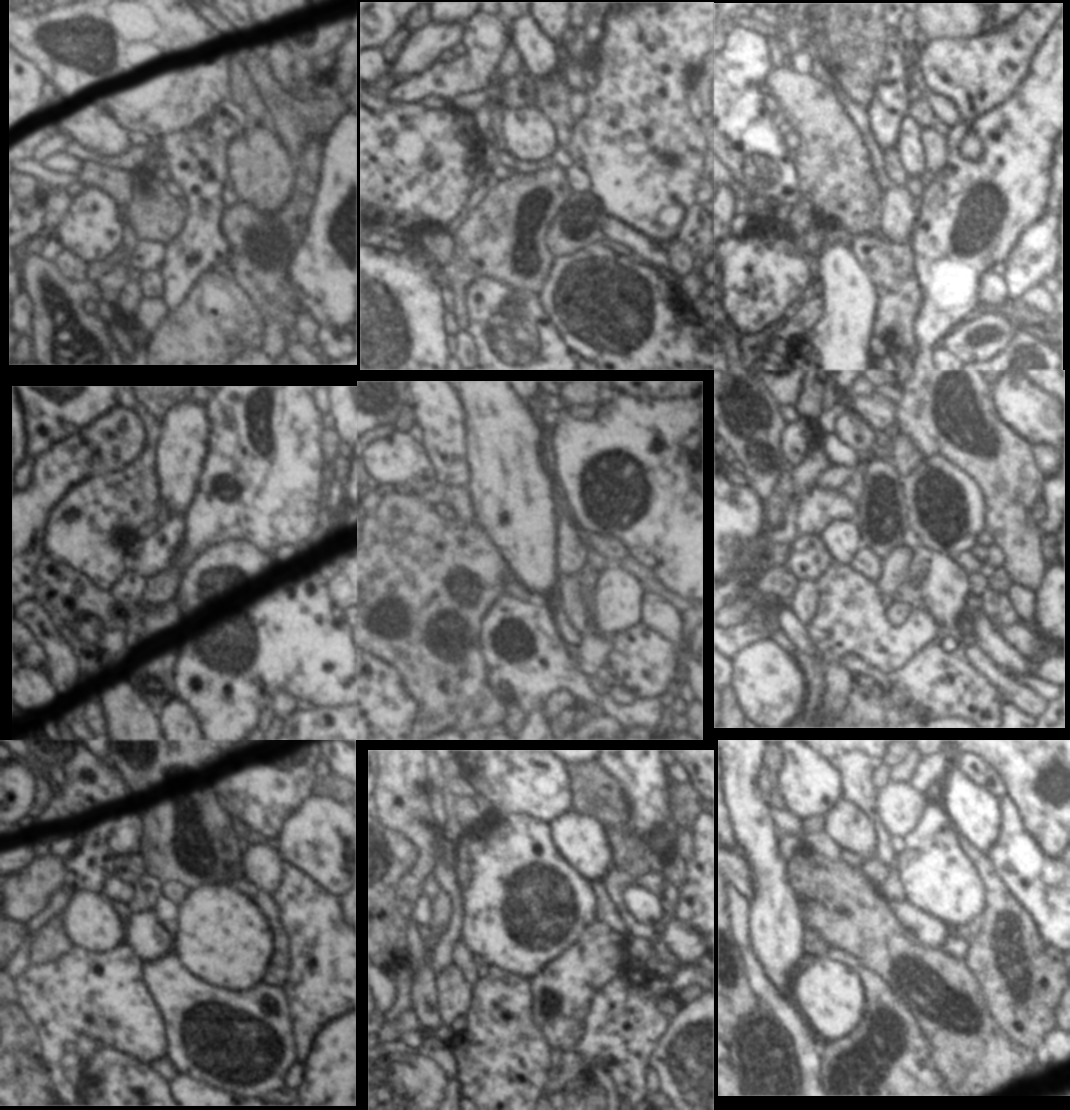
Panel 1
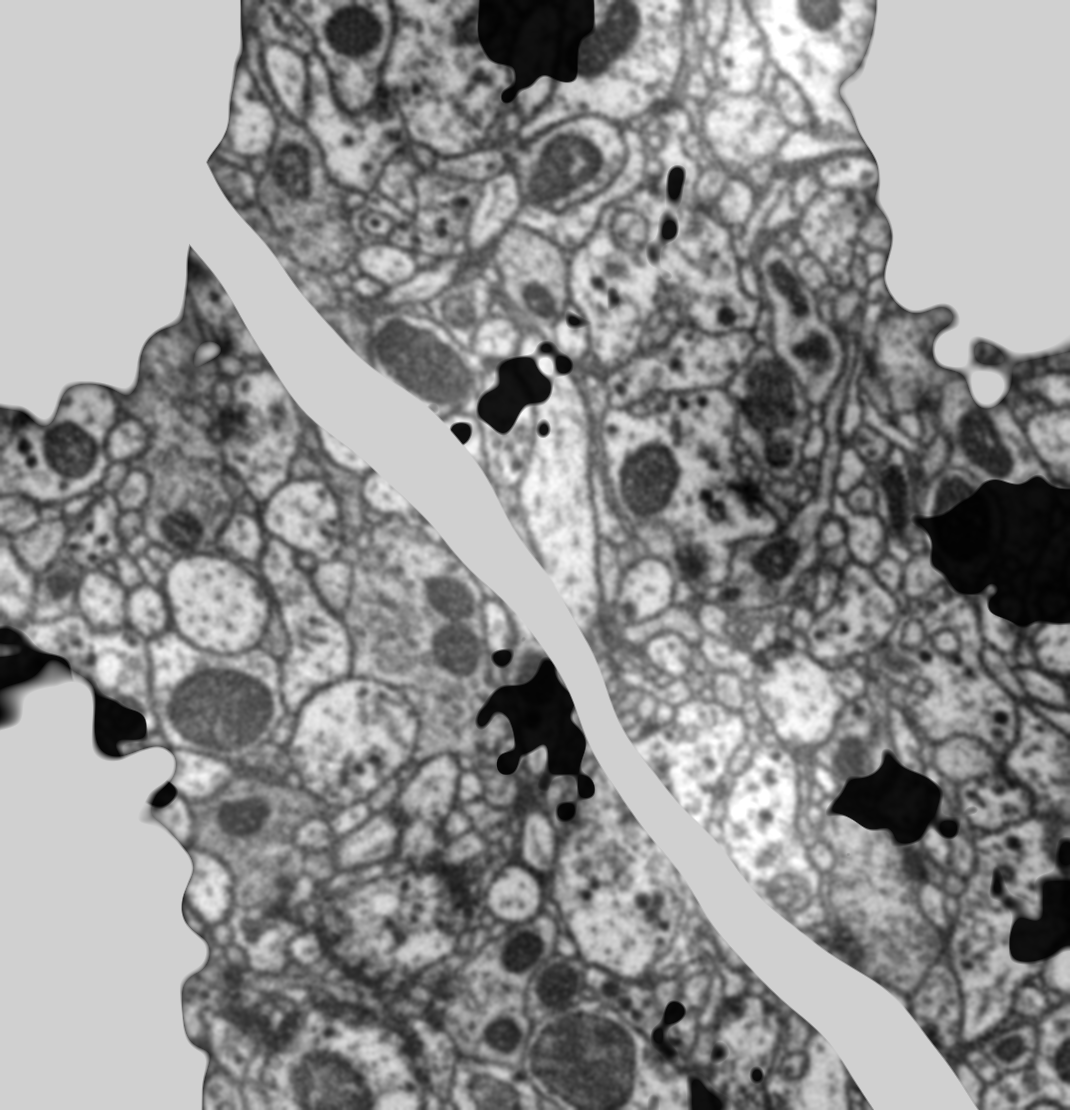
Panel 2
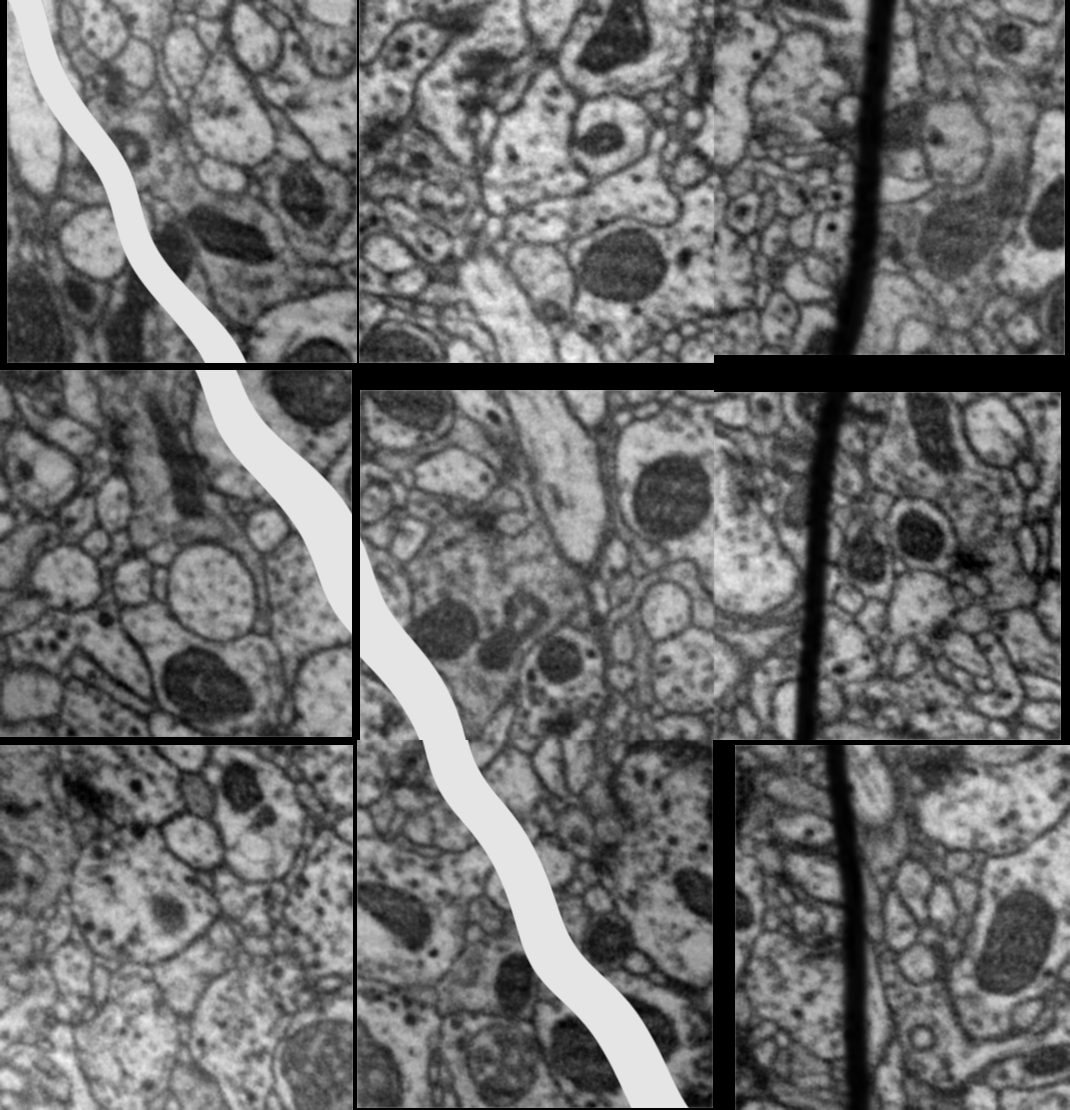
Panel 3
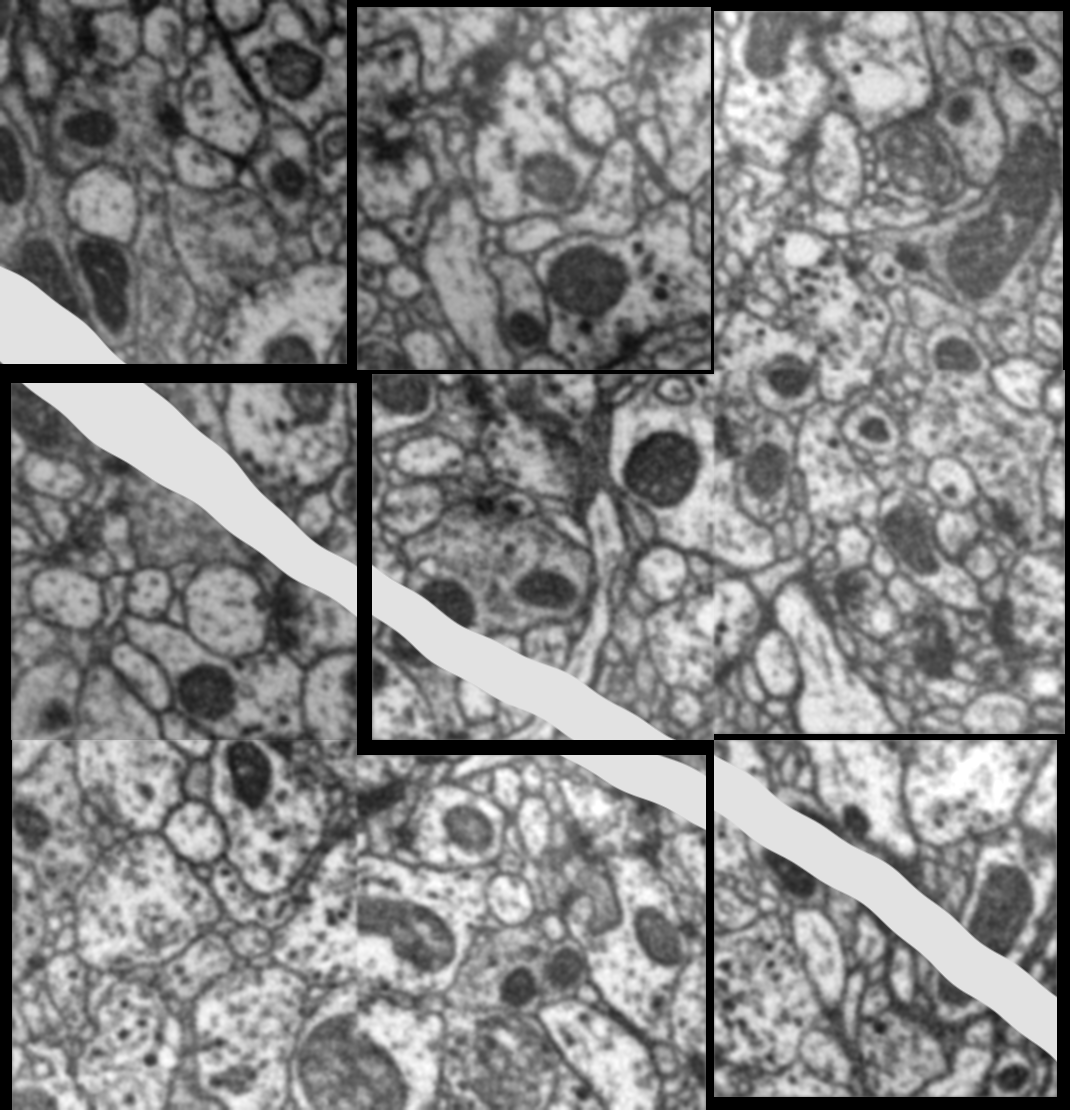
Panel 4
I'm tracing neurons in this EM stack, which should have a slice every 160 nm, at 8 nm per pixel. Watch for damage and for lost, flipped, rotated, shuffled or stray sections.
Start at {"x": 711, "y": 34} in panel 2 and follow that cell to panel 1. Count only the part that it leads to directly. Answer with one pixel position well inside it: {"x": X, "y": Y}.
{"x": 349, "y": 426}

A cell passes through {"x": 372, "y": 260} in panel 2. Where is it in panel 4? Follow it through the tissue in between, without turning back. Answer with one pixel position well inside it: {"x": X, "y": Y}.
{"x": 374, "y": 244}

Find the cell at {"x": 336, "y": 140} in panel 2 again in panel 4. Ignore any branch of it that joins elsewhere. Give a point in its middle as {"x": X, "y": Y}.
{"x": 366, "y": 90}

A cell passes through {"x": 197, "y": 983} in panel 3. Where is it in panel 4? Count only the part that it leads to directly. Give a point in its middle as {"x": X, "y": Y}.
{"x": 206, "y": 960}

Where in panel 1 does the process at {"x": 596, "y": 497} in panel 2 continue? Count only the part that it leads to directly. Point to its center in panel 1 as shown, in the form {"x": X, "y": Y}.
{"x": 573, "y": 557}

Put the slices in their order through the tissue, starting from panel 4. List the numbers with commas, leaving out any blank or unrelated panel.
4, 3, 1, 2

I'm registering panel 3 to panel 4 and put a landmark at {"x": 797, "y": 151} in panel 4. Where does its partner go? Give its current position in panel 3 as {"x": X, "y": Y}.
{"x": 844, "y": 129}

